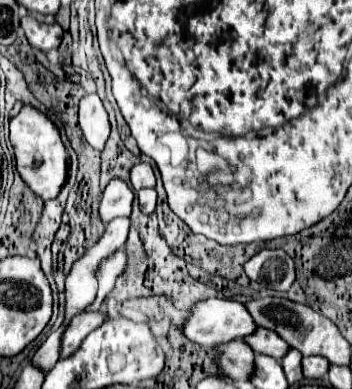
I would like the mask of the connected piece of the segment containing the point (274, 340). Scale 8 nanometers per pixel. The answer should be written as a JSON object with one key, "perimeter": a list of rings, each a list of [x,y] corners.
{"perimeter":[[[257,328],[255,334],[249,334],[243,340],[253,348],[255,354],[267,354],[275,360],[281,360],[289,348],[287,342],[279,334],[275,334],[273,330],[267,330],[267,328]]]}

